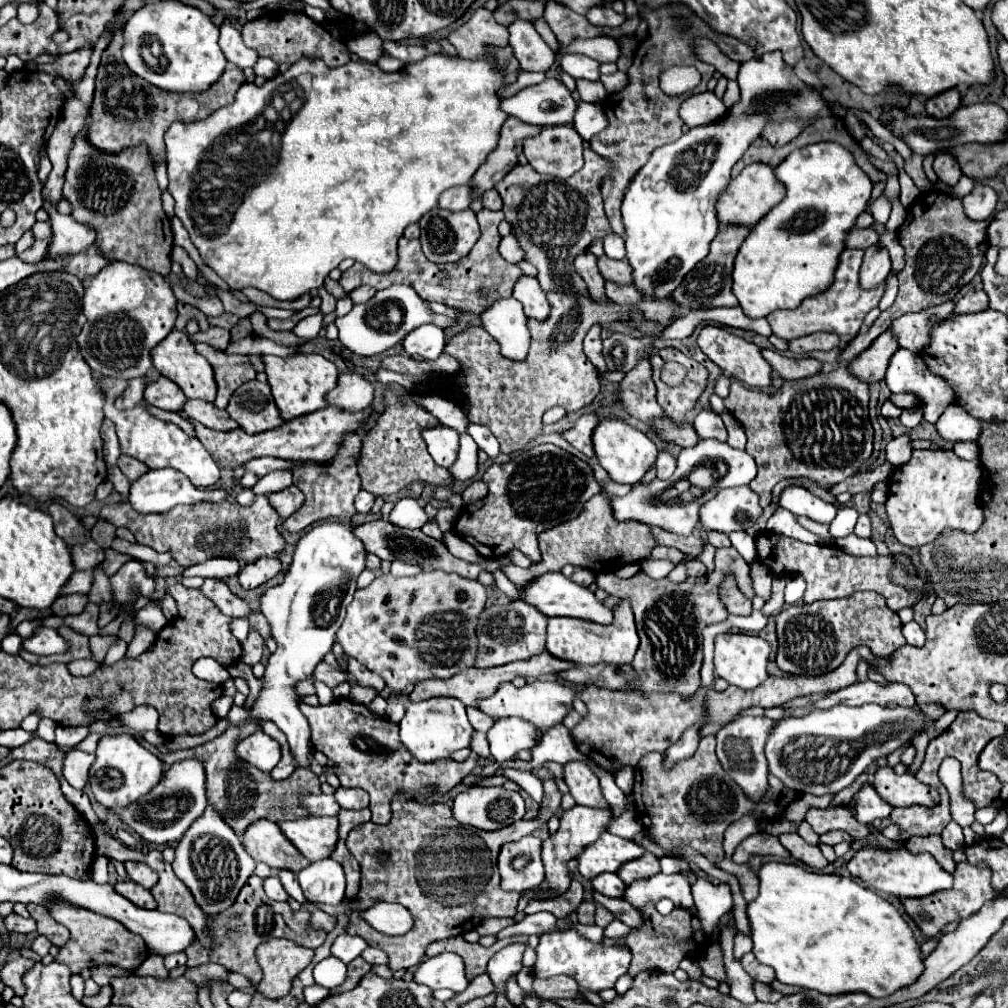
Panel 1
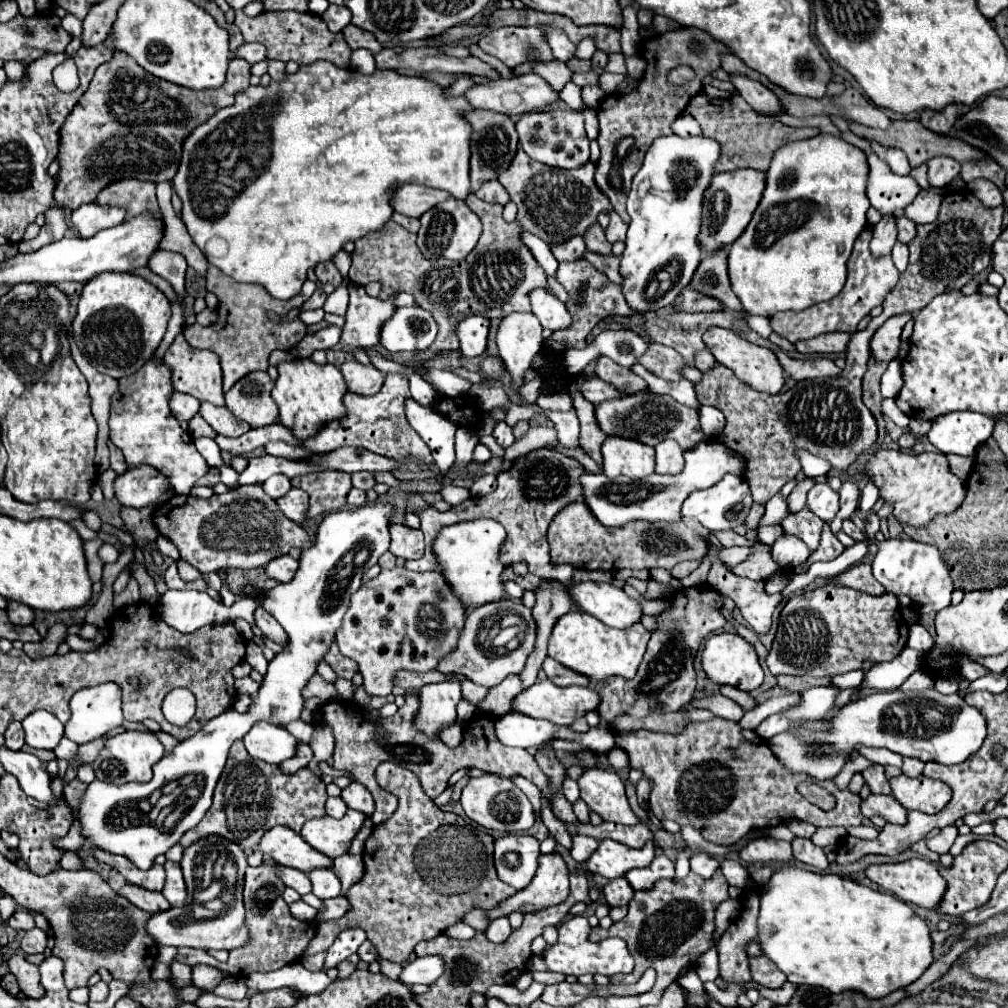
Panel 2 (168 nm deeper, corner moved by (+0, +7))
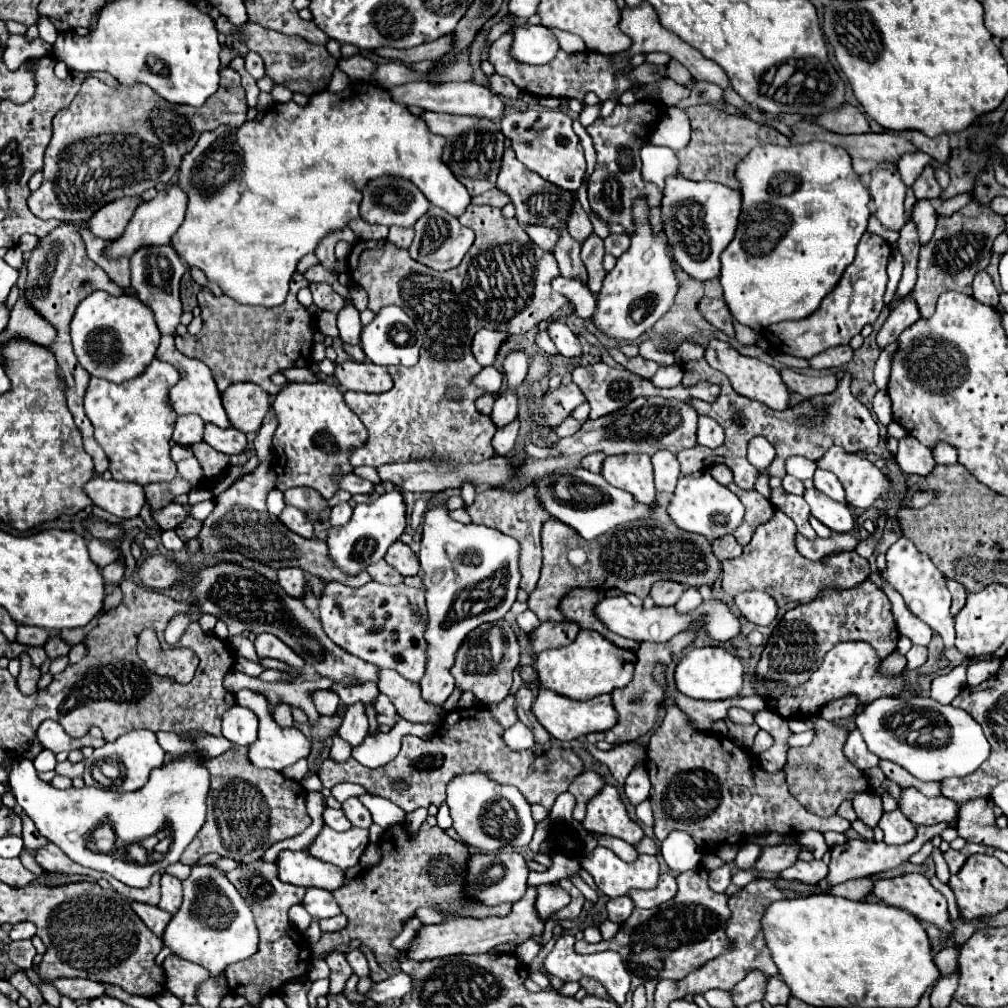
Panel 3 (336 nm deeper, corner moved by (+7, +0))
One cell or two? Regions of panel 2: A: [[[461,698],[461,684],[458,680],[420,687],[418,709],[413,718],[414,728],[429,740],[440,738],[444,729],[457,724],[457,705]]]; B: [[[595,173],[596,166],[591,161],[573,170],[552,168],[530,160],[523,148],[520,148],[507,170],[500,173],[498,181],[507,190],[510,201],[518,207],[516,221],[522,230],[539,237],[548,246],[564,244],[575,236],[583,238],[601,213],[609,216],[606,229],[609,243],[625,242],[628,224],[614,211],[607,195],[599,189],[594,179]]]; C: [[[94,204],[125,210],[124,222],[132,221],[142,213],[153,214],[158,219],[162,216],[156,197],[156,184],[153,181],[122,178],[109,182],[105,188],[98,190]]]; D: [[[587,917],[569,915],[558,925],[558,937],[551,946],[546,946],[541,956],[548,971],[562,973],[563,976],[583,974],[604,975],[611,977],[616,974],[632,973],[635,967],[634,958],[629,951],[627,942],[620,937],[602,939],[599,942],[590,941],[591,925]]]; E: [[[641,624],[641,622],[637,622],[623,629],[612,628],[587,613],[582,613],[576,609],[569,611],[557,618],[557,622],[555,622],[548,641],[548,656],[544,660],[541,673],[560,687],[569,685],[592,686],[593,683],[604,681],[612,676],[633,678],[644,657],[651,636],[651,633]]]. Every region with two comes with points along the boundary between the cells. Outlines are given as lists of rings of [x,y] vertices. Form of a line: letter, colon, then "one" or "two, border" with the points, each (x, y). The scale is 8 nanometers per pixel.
A: one
B: one
C: one
D: one
E: two, border (548, 656), (577, 672), (582, 672), (593, 682)

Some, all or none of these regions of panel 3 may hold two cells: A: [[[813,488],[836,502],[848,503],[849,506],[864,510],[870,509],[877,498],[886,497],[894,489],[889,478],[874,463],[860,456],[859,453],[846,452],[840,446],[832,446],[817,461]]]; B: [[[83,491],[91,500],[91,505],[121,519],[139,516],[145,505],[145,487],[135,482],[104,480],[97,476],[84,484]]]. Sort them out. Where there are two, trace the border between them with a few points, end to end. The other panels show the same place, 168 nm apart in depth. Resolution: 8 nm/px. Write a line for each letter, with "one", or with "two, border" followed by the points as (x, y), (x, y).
A: two, border (817, 467), (827, 469), (835, 476), (842, 487), (846, 502)
B: one

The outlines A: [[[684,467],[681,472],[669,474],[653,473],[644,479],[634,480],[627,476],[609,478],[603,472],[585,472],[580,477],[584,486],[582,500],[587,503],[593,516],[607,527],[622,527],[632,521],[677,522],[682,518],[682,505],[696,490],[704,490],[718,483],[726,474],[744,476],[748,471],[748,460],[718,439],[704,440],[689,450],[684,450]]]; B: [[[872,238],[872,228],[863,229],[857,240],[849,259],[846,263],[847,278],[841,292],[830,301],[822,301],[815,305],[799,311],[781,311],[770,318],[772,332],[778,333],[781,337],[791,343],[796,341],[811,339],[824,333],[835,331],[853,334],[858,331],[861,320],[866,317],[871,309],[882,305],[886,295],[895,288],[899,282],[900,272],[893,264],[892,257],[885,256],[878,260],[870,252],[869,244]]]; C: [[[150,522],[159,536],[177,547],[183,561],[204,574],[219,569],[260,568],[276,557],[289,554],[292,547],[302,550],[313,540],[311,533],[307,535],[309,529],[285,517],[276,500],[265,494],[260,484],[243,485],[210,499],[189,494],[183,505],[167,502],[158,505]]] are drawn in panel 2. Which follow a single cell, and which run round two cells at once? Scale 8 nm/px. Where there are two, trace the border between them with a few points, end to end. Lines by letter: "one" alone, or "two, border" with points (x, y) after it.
A: one
B: one
C: one

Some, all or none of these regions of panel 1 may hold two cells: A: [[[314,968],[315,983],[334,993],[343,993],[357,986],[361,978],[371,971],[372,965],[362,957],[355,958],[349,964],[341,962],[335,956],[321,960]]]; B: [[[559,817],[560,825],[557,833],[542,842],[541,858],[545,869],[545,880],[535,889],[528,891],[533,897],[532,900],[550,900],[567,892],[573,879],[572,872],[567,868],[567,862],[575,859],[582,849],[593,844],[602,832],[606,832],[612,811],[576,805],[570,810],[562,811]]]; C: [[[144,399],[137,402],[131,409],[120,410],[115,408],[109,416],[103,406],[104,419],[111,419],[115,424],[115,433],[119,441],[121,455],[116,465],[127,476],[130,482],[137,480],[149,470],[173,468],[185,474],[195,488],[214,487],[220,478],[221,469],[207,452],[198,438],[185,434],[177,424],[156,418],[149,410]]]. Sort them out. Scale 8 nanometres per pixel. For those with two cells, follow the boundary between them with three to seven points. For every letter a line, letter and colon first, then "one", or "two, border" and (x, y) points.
A: two, border (347, 965), (344, 979), (333, 991)
B: one
C: two, border (121, 454), (124, 453), (135, 457), (149, 469)

